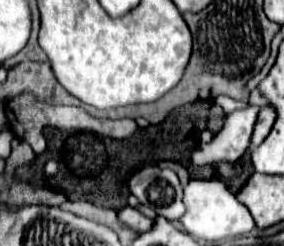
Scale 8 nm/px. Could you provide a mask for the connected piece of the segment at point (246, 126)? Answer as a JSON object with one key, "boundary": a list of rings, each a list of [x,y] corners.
{"boundary":[[[248,104],[248,108],[234,110],[226,114],[224,126],[218,134],[212,136],[208,144],[200,144],[192,150],[190,162],[194,166],[218,164],[218,162],[236,162],[248,148],[248,138],[252,136],[252,124],[258,116],[258,106]]]}

